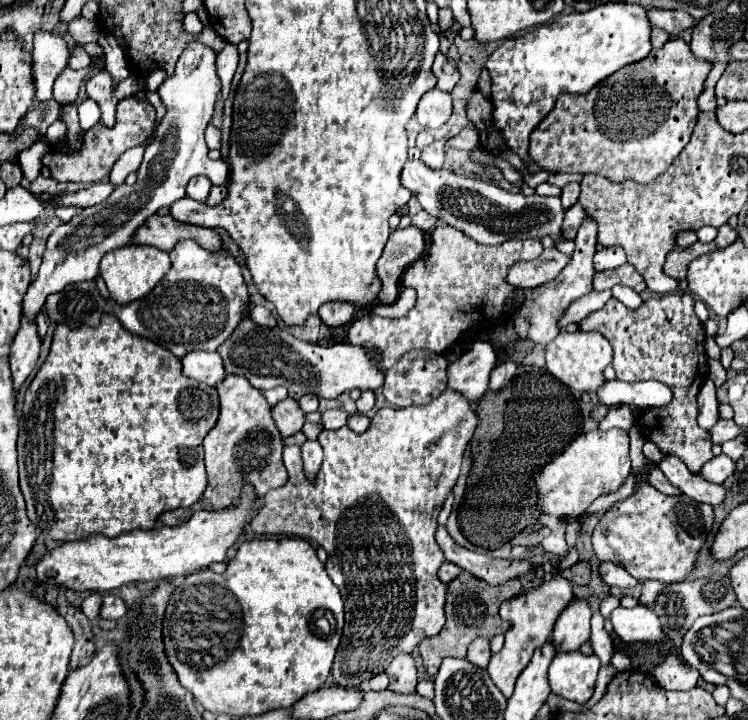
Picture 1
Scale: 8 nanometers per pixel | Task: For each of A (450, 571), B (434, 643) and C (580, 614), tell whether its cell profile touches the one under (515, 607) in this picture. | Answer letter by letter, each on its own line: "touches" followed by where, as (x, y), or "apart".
A: apart
B: touches (500, 606)
C: touches (559, 617)

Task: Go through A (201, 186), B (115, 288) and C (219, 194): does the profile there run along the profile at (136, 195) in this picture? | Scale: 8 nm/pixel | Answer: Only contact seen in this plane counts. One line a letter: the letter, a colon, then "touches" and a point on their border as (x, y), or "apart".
A: touches (197, 176)
B: touches (108, 252)
C: touches (219, 184)

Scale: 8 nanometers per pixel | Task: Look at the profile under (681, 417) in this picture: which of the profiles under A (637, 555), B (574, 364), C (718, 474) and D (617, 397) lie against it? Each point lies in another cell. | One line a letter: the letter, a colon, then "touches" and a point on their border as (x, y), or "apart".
A: touches (641, 431)
B: touches (604, 337)
C: touches (704, 464)
D: touches (655, 380)

